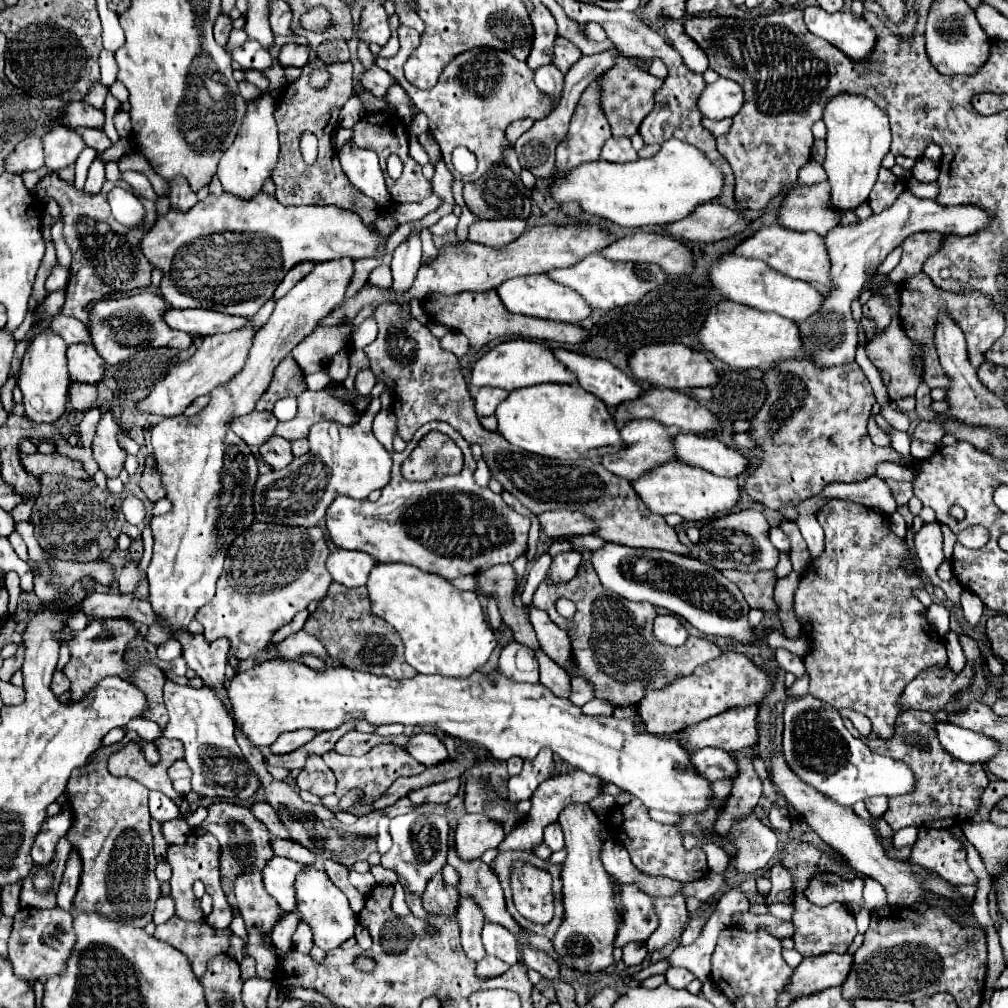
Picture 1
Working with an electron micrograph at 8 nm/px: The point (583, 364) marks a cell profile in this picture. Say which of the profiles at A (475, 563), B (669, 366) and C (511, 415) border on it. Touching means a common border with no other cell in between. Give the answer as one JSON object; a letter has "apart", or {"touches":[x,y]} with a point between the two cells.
{"A":"apart","B":{"touches":[634,378]},"C":{"touches":[593,395]}}

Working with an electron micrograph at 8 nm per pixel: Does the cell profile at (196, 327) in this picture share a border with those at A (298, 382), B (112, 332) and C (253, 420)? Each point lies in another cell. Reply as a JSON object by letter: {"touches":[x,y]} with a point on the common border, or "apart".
{"A":"apart","B":{"touches":[175,328]},"C":"apart"}

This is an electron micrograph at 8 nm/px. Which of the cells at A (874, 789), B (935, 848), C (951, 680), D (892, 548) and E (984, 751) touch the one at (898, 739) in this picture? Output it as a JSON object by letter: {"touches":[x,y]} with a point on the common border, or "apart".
{"A":{"touches":[893,759]},"B":{"touches":[934,828]},"C":{"touches":[920,710]},"D":{"touches":[893,728]},"E":{"touches":[948,751]}}

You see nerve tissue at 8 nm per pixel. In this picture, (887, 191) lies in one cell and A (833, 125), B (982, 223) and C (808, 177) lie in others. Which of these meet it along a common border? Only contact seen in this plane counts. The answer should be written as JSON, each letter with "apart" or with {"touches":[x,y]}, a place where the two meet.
{"A":{"touches":[873,184]},"B":{"touches":[892,203]},"C":"apart"}

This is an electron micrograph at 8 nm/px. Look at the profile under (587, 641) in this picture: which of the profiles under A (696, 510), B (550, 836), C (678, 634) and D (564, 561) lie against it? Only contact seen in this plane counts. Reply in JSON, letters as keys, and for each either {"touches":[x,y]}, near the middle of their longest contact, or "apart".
{"A":"apart","B":"apart","C":{"touches":[660,641]},"D":{"touches":[569,579]}}

